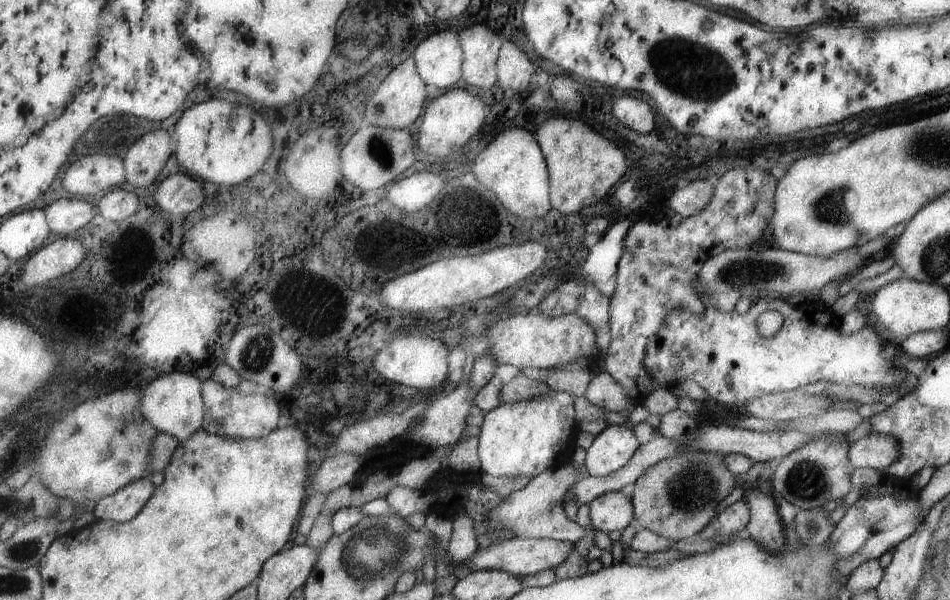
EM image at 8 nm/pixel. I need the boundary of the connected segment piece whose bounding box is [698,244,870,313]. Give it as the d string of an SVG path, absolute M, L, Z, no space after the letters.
M861 244L848 246L840 250L839 253L832 254L832 257L818 257L801 253L794 253L791 250L768 248L755 252L755 250L735 250L725 249L709 257L698 270L699 289L710 300L710 305L714 306L719 312L728 313L733 310L735 302L743 296L749 296L751 299L759 295L781 296L786 299L795 294L805 295L814 289L821 289L824 284L831 280L838 279L840 282L847 279L852 280L852 276L869 263L869 255L860 255L858 246Z

